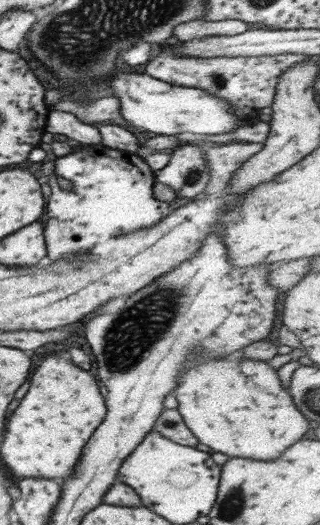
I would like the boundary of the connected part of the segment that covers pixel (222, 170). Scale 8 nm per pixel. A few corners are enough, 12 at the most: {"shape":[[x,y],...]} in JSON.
{"shape":[[230,142],[206,150],[204,194],[223,194],[232,173],[262,145]]}

